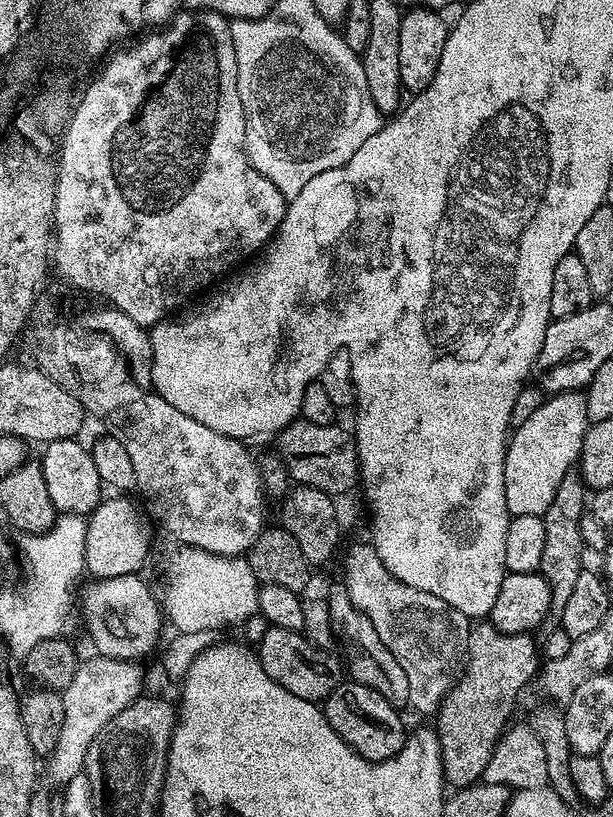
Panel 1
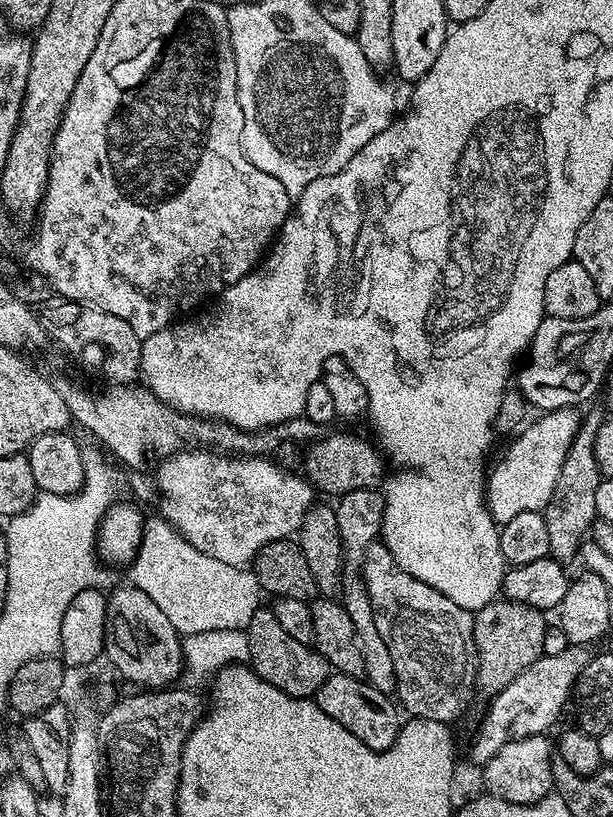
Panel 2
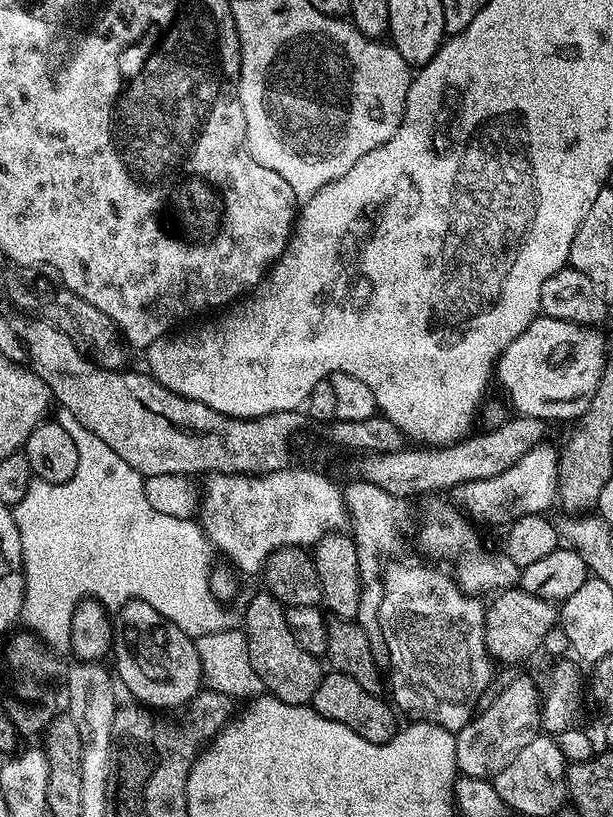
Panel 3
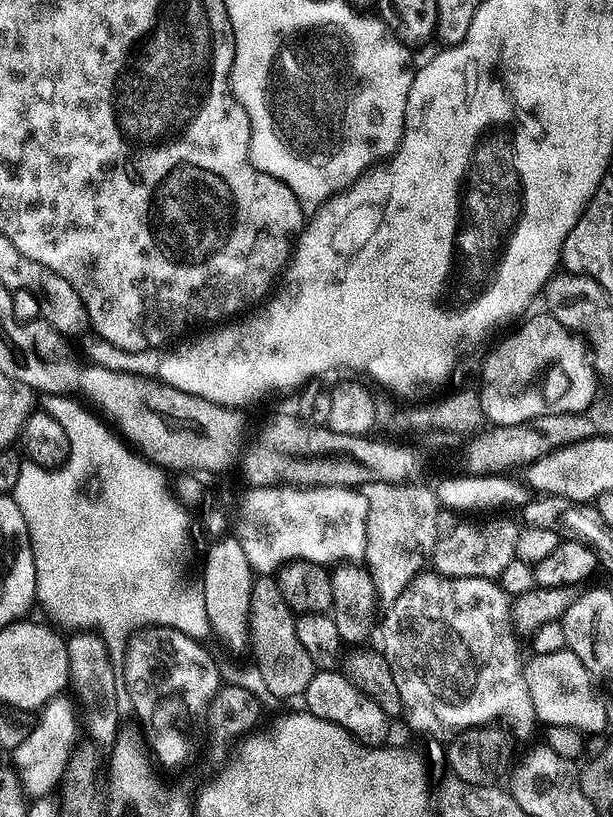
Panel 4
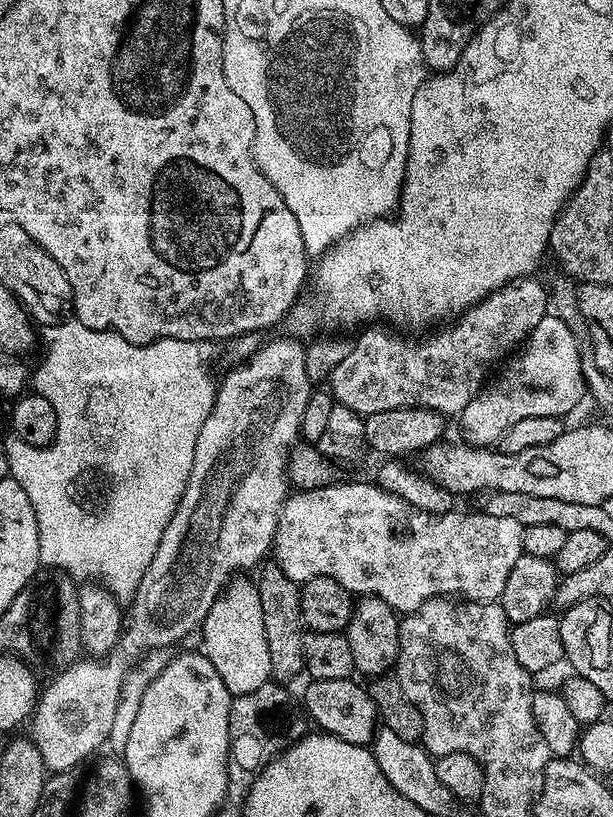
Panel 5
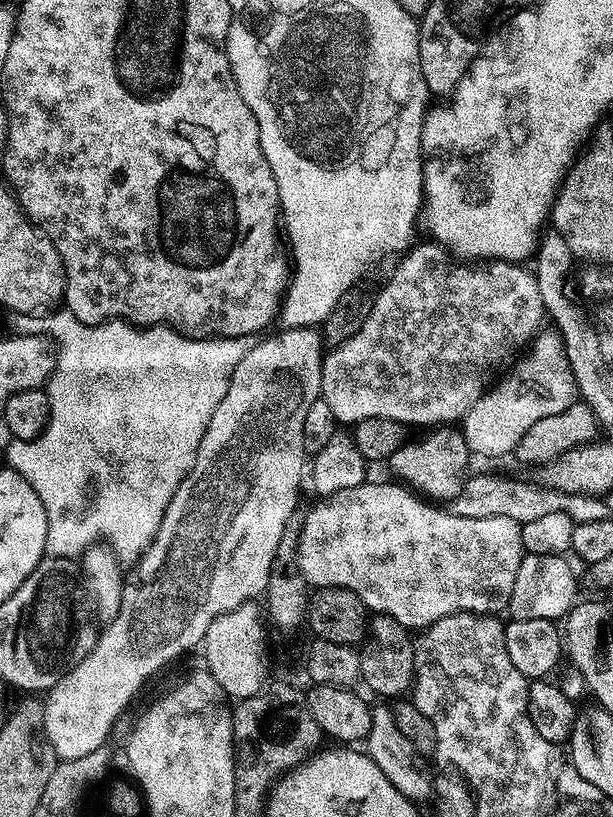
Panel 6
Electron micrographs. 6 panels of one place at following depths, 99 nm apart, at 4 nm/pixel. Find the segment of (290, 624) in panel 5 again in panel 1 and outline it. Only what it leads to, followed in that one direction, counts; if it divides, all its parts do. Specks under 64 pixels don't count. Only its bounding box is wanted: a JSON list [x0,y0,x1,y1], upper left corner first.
[258,627,342,702]

